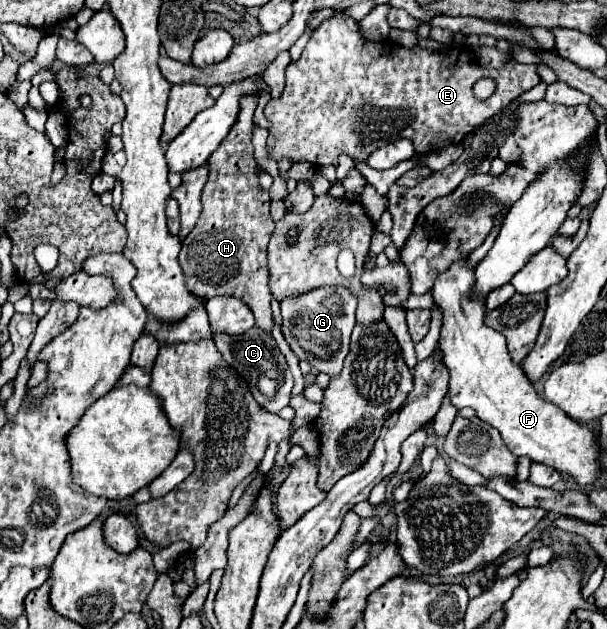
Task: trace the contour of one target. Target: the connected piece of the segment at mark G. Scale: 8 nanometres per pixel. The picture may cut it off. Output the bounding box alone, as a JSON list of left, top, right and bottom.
[281,285,357,377]

